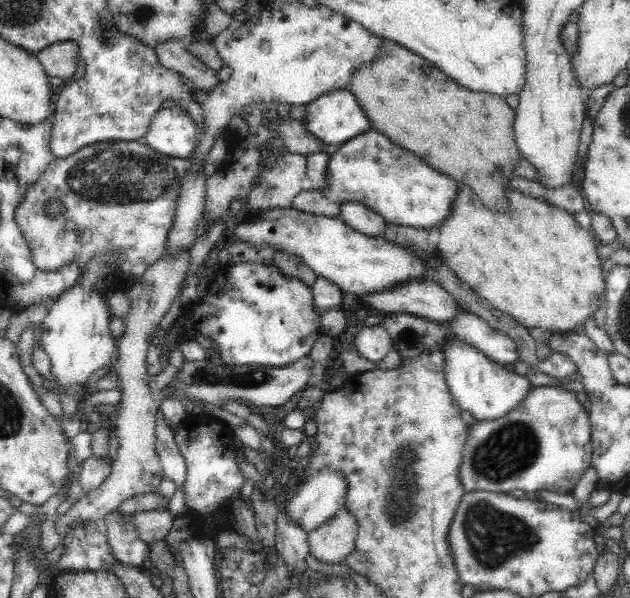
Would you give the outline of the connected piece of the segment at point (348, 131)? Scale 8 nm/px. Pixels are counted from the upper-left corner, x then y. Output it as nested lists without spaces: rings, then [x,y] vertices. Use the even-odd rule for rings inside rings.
[[[349,89],[329,91],[318,99],[311,101],[306,107],[306,117],[303,118],[310,135],[319,139],[327,147],[336,147],[357,138],[357,135],[369,132],[373,127],[371,120],[365,116],[361,105]]]

